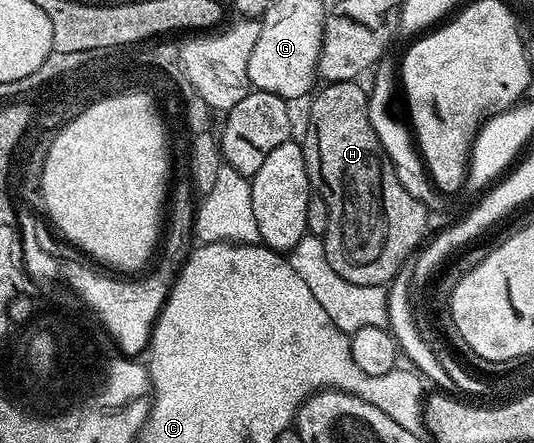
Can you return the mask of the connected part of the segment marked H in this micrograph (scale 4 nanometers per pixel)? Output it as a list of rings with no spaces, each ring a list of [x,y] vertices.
[[[351,80],[329,82],[321,93],[318,91],[308,101],[309,125],[300,145],[312,191],[321,196],[323,202],[327,202],[327,230],[323,243],[331,270],[347,278],[347,282],[355,282],[359,286],[388,285],[400,268],[422,247],[431,212],[411,194],[407,194],[403,182],[399,182],[397,168],[385,153],[373,129],[369,117],[369,96],[366,89],[364,92],[359,85]]]

